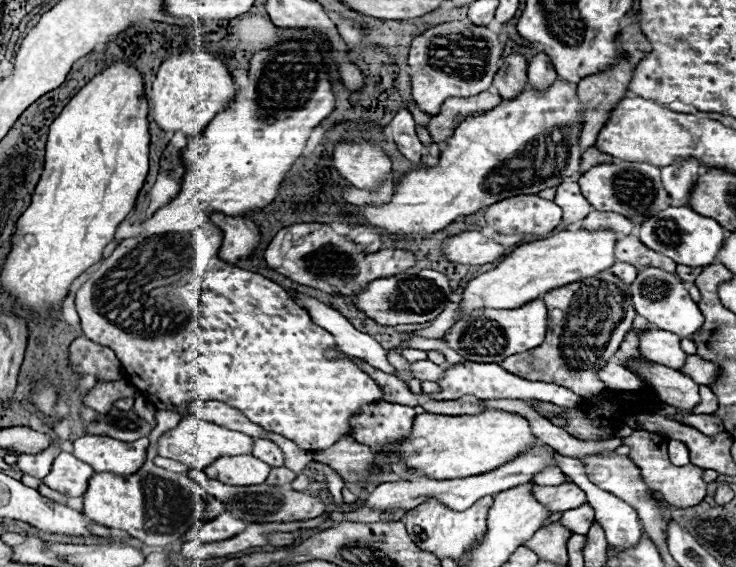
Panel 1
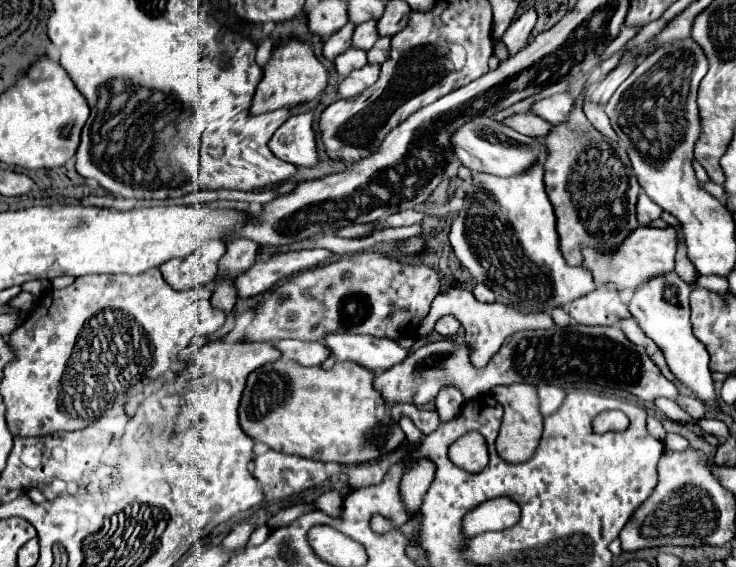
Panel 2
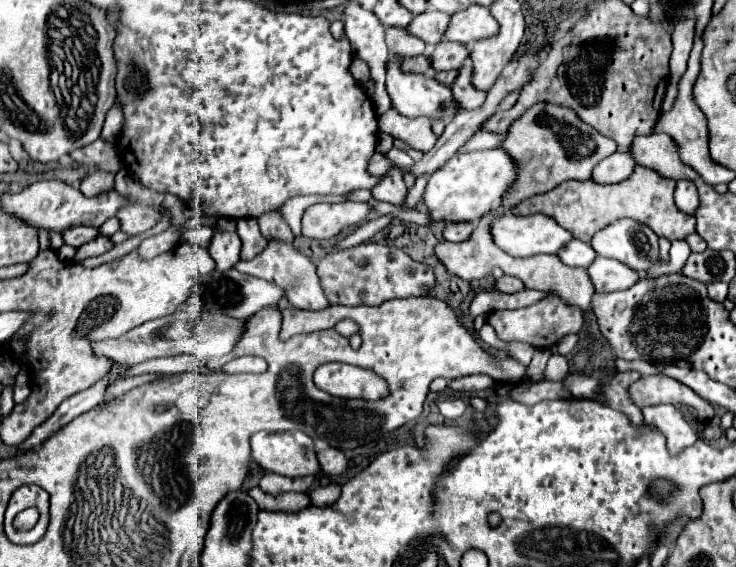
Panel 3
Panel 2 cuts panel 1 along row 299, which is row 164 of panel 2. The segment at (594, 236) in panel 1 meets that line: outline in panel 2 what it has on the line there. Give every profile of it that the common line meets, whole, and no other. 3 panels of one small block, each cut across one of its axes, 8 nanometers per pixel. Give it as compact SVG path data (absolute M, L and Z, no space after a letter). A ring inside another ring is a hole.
M478 116L476 120L464 124L456 136L452 136L452 146L456 156L460 158L462 166L470 168L472 172L488 172L494 176L518 176L530 170L534 164L542 162L548 148L540 142L540 138L530 138L524 134L518 134L510 128L504 128L500 122Z

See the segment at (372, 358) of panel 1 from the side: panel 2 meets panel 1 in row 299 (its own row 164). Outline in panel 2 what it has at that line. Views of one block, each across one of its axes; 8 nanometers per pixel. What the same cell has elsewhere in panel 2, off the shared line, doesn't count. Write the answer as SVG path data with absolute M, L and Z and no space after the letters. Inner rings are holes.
M312 112L292 114L268 142L274 156L294 166L314 166L318 162L312 130Z

